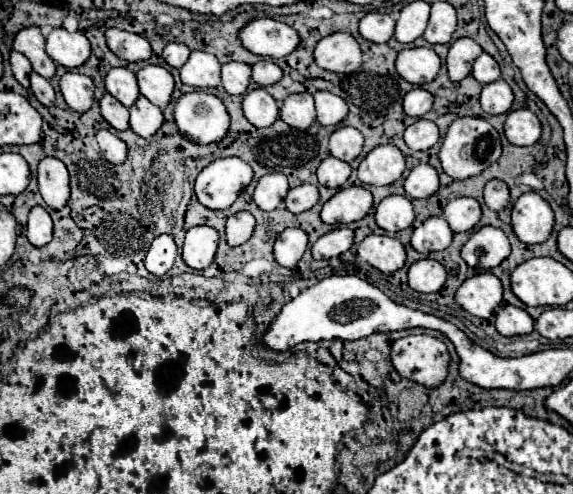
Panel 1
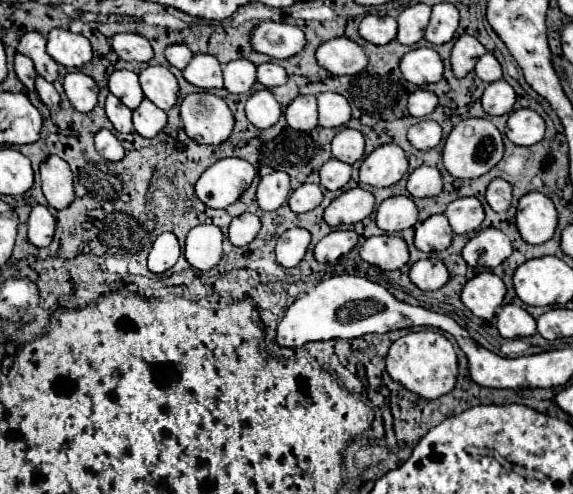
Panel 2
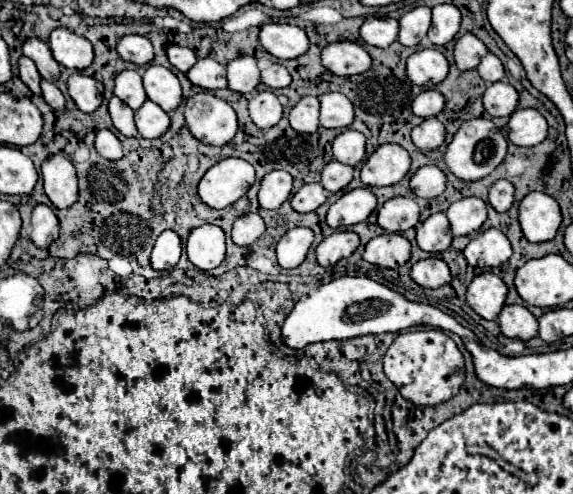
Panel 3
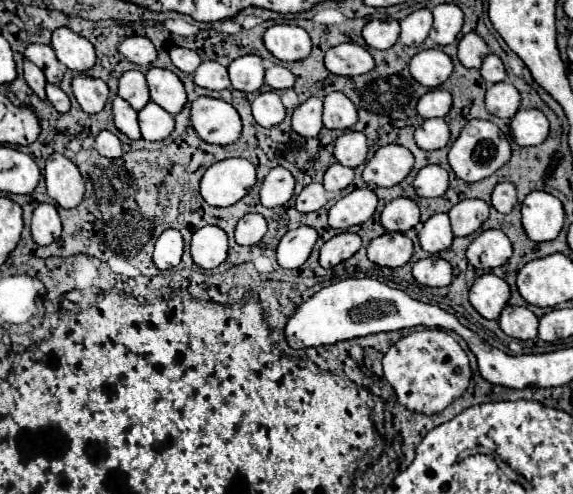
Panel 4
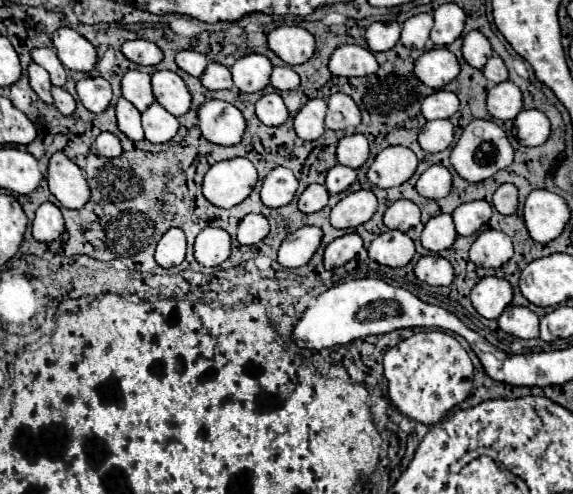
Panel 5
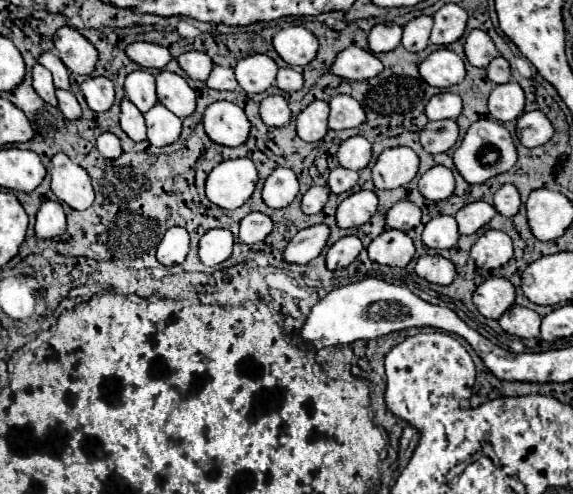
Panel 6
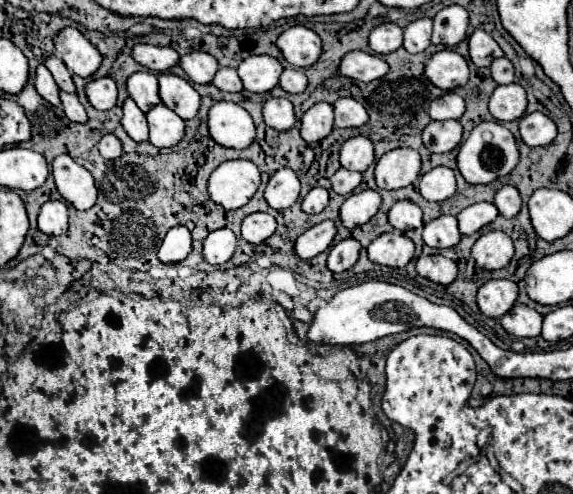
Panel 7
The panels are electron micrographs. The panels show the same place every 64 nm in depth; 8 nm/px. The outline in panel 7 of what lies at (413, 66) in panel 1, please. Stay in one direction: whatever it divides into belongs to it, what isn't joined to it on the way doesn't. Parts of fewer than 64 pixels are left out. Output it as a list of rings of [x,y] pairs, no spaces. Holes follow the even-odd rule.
[[[446,48],[442,52],[436,52],[428,64],[424,74],[430,78],[432,84],[436,84],[442,90],[454,90],[458,86],[464,86],[470,78],[470,68],[464,56],[458,52]]]

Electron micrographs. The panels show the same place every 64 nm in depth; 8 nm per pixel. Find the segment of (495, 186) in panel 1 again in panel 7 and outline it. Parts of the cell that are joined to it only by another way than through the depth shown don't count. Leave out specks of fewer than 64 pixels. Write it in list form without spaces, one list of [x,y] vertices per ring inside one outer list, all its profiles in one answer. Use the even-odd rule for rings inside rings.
[[[502,186],[494,196],[494,206],[498,208],[498,212],[504,218],[516,216],[520,212],[520,206],[522,206],[520,192],[514,186]]]

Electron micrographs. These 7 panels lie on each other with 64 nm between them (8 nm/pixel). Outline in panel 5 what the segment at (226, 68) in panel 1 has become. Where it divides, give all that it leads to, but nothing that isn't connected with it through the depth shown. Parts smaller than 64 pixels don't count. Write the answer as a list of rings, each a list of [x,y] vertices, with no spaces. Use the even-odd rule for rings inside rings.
[[[248,54],[240,58],[232,66],[232,76],[234,84],[242,92],[260,92],[270,84],[270,74],[272,74],[272,62],[262,56],[262,54]]]

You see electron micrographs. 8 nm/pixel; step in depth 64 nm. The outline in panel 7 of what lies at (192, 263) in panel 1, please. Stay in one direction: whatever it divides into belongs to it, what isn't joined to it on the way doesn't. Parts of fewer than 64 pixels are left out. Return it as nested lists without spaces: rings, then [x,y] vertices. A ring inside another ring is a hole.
[[[220,228],[216,232],[210,232],[204,240],[204,258],[210,264],[224,264],[232,258],[236,250],[236,236],[228,228]]]

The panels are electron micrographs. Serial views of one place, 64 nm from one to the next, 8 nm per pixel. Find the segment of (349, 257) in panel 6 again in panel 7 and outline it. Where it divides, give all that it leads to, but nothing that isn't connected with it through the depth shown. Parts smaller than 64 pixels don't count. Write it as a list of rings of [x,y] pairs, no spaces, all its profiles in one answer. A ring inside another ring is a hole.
[[[346,238],[346,240],[338,242],[328,254],[328,268],[332,272],[344,272],[344,270],[352,268],[358,260],[358,252],[360,252],[360,242],[358,240]]]

